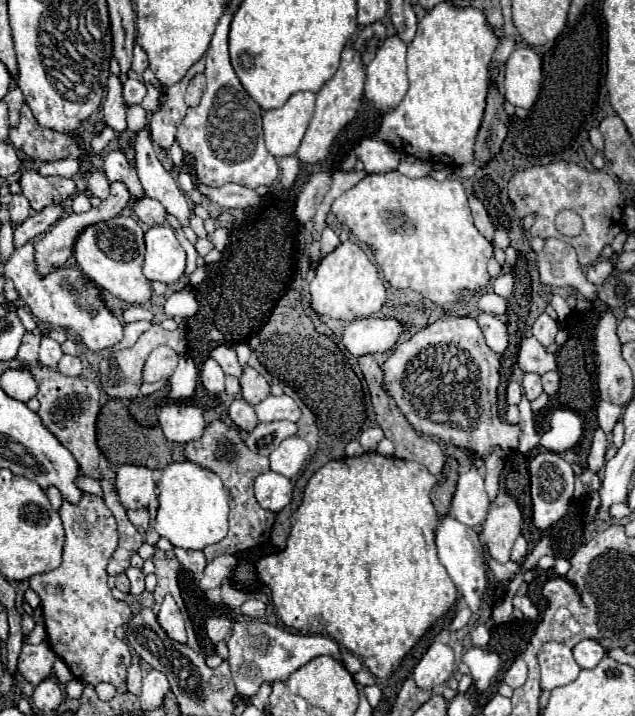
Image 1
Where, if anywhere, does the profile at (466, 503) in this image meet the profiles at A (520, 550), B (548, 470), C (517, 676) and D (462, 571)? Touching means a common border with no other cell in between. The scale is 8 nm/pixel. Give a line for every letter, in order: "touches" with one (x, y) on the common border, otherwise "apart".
A: apart
B: apart
C: apart
D: touches (460, 521)

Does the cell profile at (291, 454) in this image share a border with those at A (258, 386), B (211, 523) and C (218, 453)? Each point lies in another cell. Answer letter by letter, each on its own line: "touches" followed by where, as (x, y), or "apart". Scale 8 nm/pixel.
A: apart
B: apart
C: touches (269, 463)

